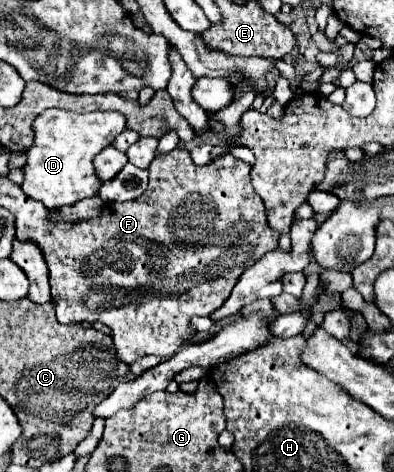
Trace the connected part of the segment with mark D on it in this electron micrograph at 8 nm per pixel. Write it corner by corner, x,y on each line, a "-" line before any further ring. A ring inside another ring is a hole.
47,109
41,115
35,117
33,121
33,133
35,141
27,149
27,163
23,167
23,183
21,189
27,197
33,197
41,201
47,209
59,209
63,205
75,205
81,199
97,195
101,183
95,175
93,159
95,155
105,149
107,145
113,143
113,139
125,131
127,119
119,111
95,111
95,113
73,113
73,111
63,111
63,109

